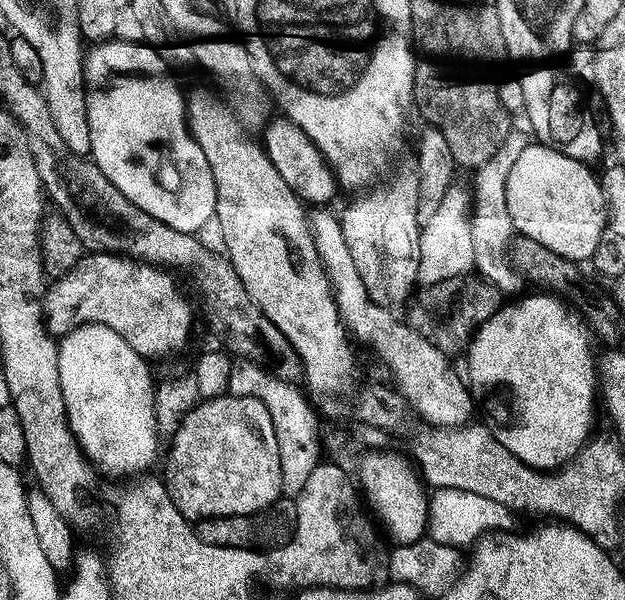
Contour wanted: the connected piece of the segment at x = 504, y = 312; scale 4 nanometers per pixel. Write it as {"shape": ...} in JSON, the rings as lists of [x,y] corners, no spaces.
{"shape":[[[535,294],[539,296],[527,296],[512,299],[510,302],[504,303],[497,314],[493,314],[493,318],[489,318],[489,322],[485,322],[476,331],[474,340],[471,341],[471,347],[465,353],[467,359],[466,379],[469,381],[469,387],[476,397],[481,401],[481,408],[487,411],[486,419],[492,425],[496,424],[499,429],[494,429],[498,443],[505,450],[509,450],[519,460],[525,462],[530,468],[538,468],[540,470],[554,470],[563,467],[567,461],[572,460],[583,445],[587,443],[592,435],[591,423],[595,420],[595,400],[597,404],[597,352],[591,349],[591,340],[593,341],[593,333],[586,320],[575,311],[574,308],[568,306],[564,301],[560,300],[554,294]]]}

